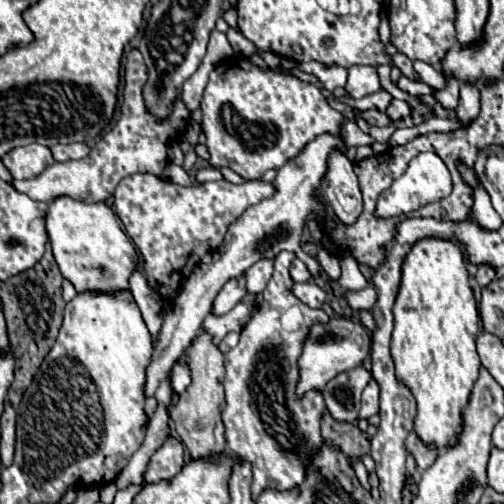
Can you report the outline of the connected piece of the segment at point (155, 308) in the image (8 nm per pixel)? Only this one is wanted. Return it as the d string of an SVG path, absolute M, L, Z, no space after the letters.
M134 270L132 276L130 276L130 290L132 290L132 296L134 296L140 312L142 312L142 318L144 318L150 334L156 338L158 336L158 330L162 326L166 304L158 298L158 294L154 294L146 286L144 276L138 270Z

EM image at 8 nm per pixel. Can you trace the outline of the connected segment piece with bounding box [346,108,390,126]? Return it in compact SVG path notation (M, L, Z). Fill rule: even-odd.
M354 108L354 118L346 118L346 120L352 120L352 122L358 122L358 120L366 120L370 126L386 126L390 120L384 112L380 110L366 110L366 112L360 112Z

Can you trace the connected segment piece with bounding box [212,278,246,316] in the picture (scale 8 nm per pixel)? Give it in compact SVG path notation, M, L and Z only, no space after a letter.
M234 278L230 282L226 282L226 286L218 292L214 304L212 304L212 312L216 316L222 316L226 312L230 312L240 300L244 300L246 296L246 288L242 286L242 278Z

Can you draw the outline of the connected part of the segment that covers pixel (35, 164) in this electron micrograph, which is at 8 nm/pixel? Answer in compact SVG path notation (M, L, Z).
M28 144L10 150L6 156L2 156L4 166L10 170L12 178L26 180L38 176L46 166L54 164L52 152L42 144Z

